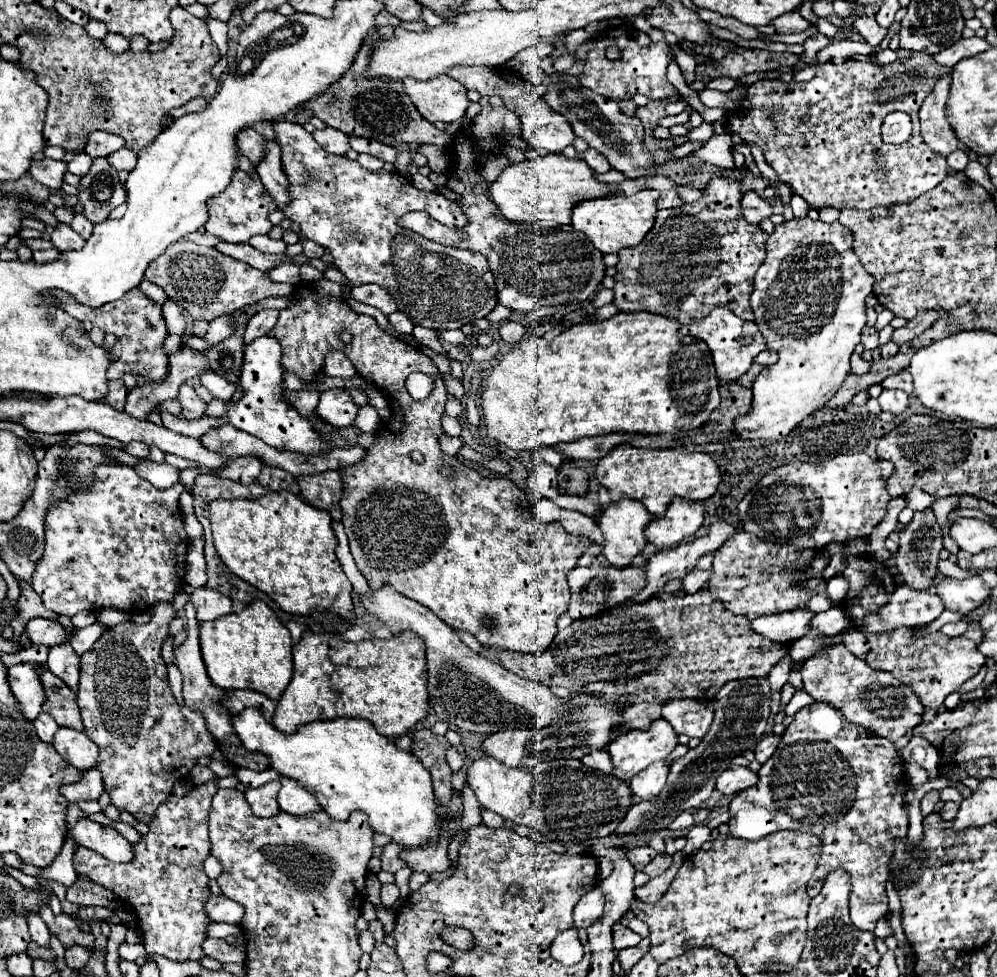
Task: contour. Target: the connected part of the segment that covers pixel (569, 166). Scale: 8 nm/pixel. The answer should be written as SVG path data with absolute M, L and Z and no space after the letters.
M552 153L538 159L510 163L500 173L500 177L490 185L488 195L508 221L530 221L530 223L556 221L564 225L564 223L570 223L570 209L576 201L584 201L588 197L602 197L604 193L616 193L616 191L636 193L645 188L653 188L662 193L676 186L671 179L660 175L626 179L618 185L614 183L604 185L594 179L594 171L588 169L588 165L584 165L582 159L568 159L564 155Z

